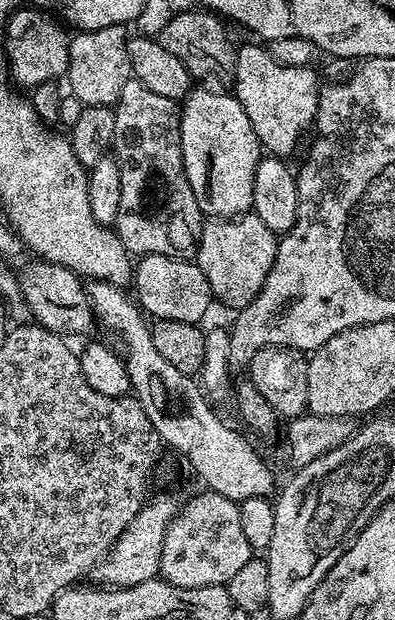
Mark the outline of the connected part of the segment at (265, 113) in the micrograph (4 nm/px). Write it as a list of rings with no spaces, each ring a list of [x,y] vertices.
[[[264,44],[245,45],[237,49],[237,62],[233,72],[235,96],[237,101],[247,111],[247,119],[251,119],[251,127],[255,127],[255,135],[259,139],[262,150],[266,154],[282,159],[288,158],[288,153],[293,153],[297,149],[297,144],[301,141],[301,136],[305,133],[305,128],[314,124],[317,115],[317,73],[313,67],[287,67],[279,63],[269,53]]]

